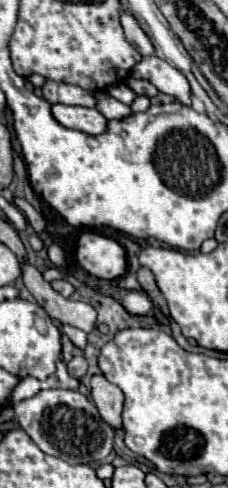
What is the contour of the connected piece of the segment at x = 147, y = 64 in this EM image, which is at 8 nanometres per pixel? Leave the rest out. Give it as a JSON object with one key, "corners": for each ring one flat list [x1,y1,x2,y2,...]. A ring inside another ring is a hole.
{"corners":[[156,54,142,58,132,68,132,76,152,82,160,92,174,96,182,104,190,104,190,84,184,74]]}

